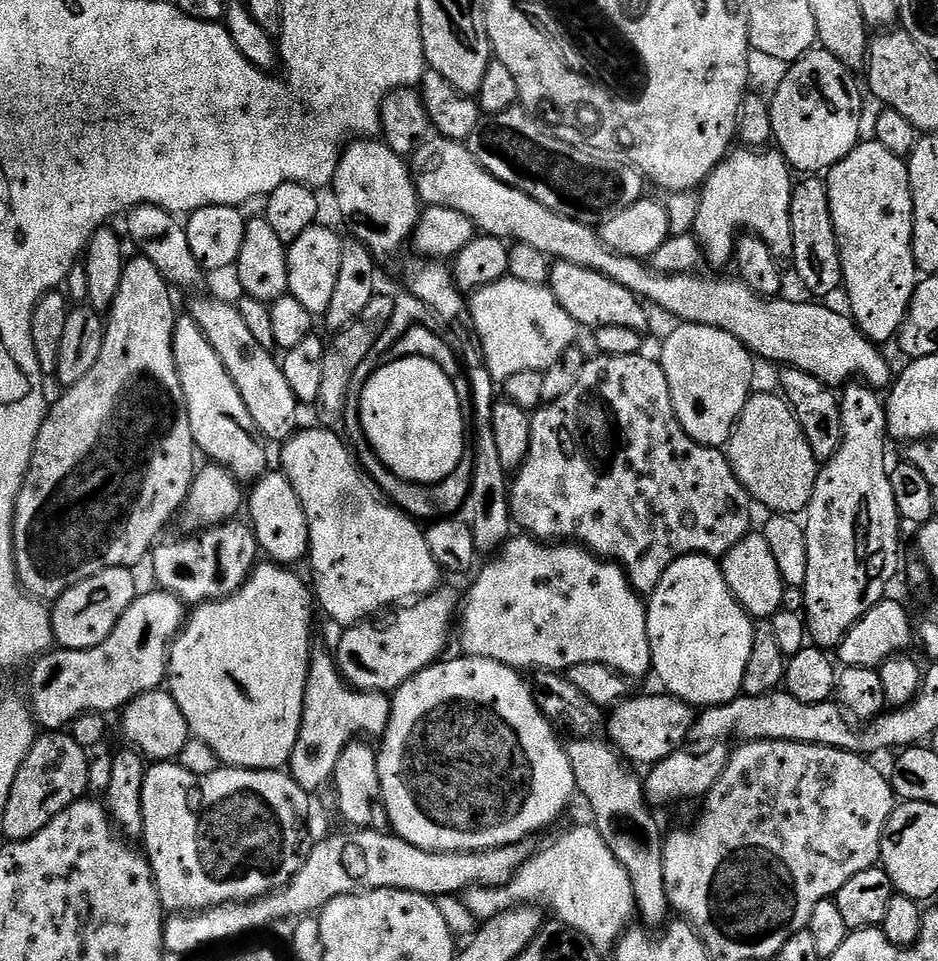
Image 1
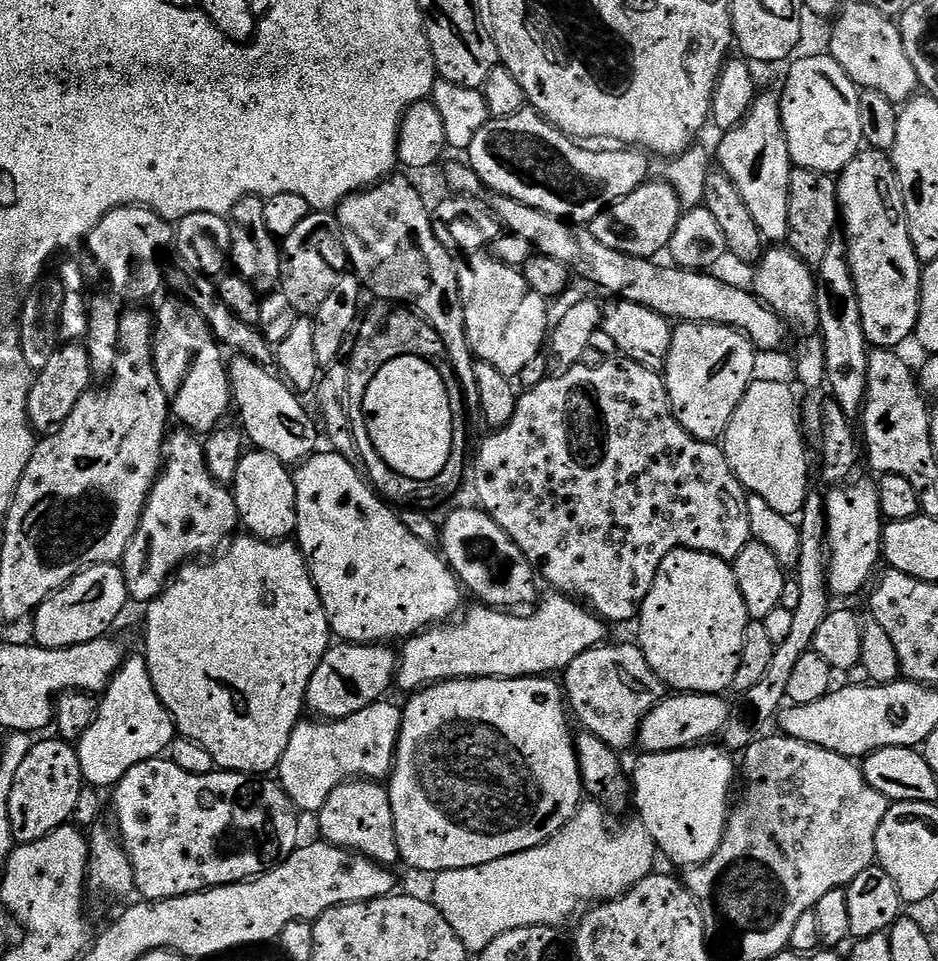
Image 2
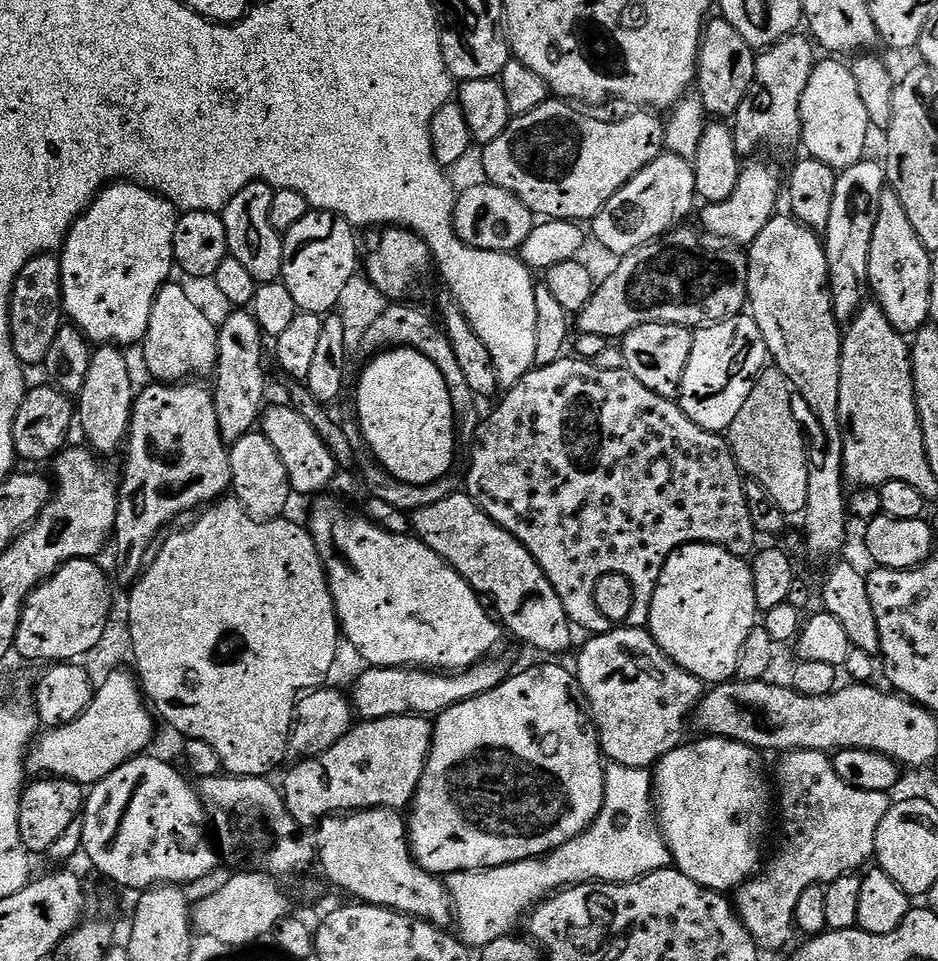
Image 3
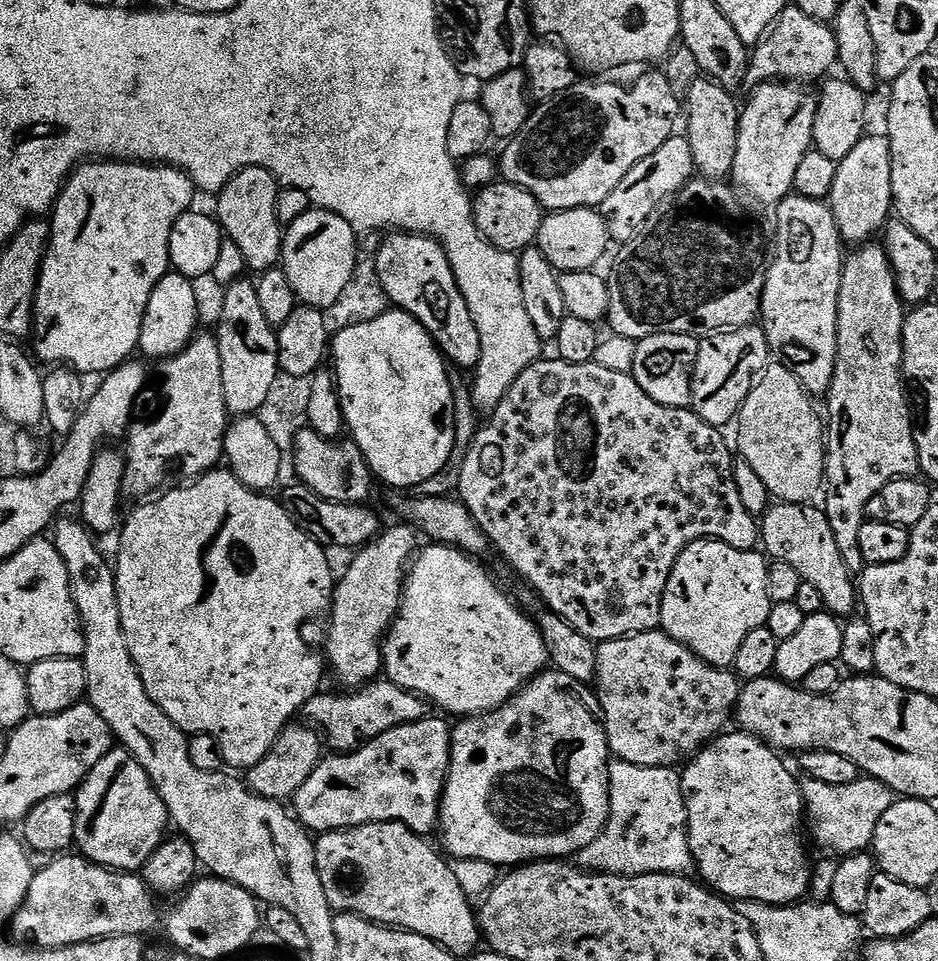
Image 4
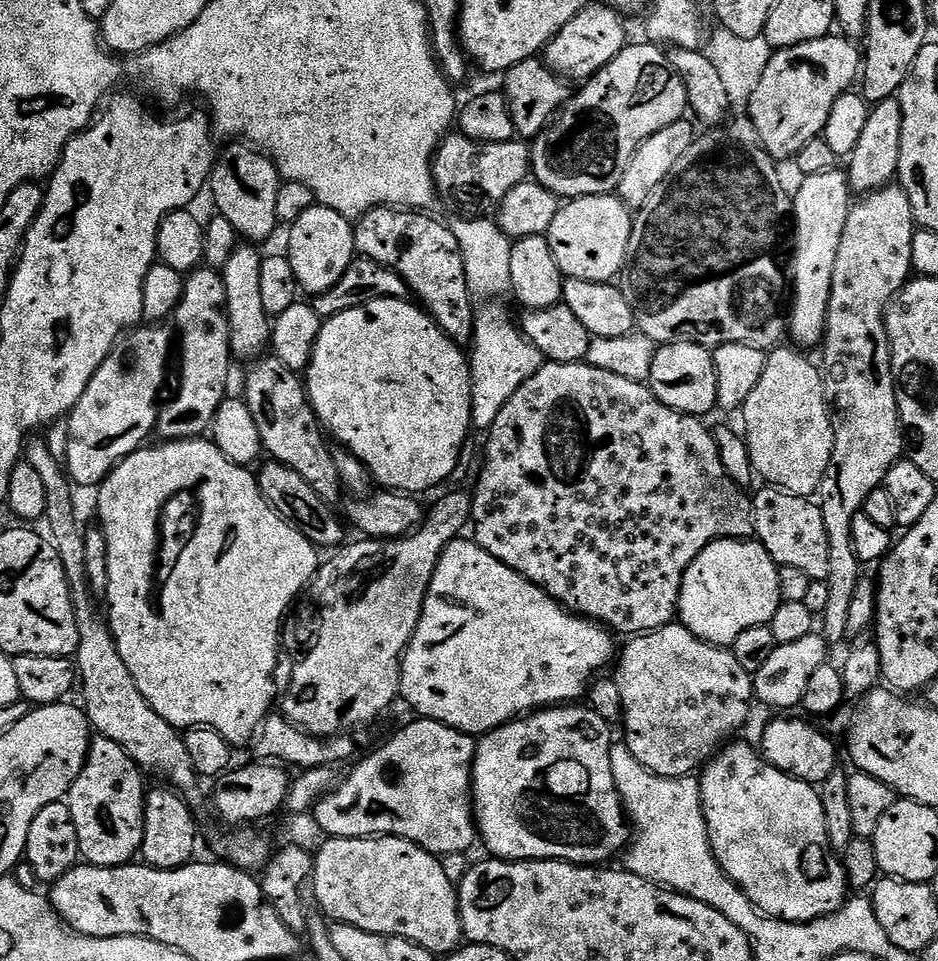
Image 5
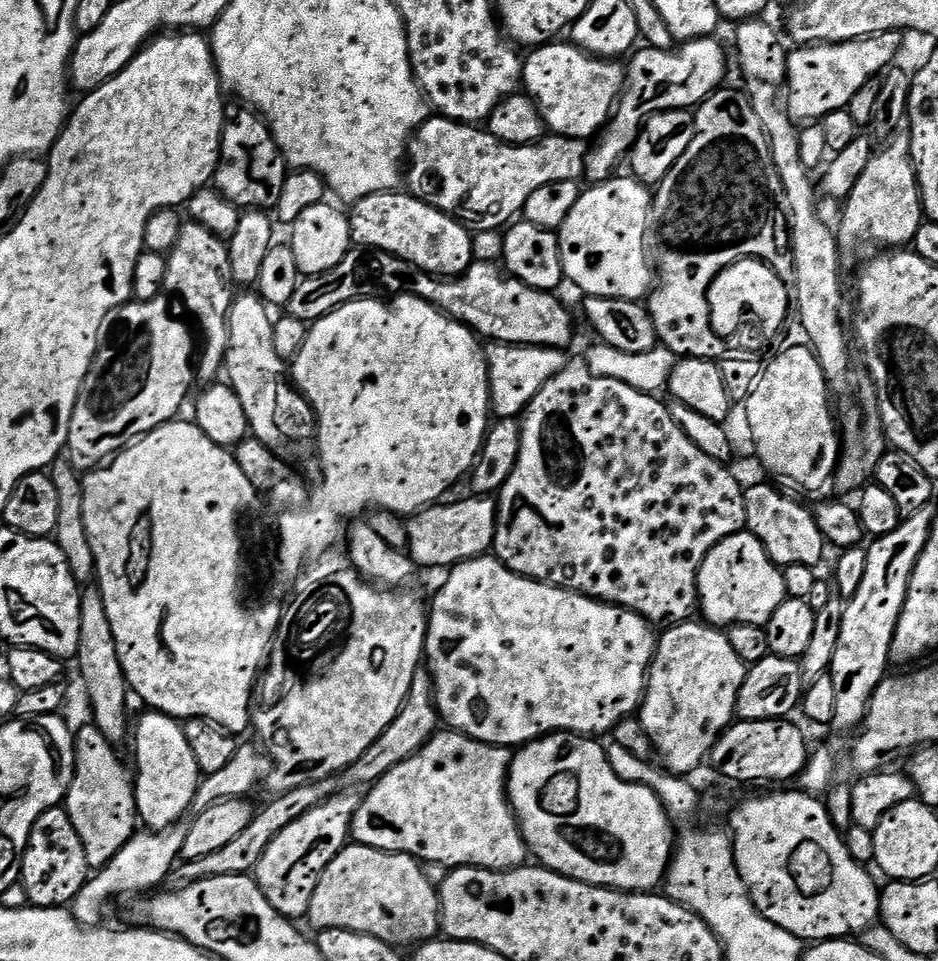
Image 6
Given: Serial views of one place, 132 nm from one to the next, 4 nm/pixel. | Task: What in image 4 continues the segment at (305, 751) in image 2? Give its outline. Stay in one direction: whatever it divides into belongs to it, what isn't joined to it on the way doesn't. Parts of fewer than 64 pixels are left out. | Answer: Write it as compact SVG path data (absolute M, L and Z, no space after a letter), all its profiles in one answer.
M432 719L394 726L394 730L386 730L386 734L378 734L378 738L364 741L353 752L325 755L314 774L302 782L290 801L296 819L312 834L337 832L339 828L378 822L398 822L405 824L411 832L425 838L431 837L431 832L435 833L440 823L440 799L444 797L444 783L452 753L452 728L447 724L449 721Z

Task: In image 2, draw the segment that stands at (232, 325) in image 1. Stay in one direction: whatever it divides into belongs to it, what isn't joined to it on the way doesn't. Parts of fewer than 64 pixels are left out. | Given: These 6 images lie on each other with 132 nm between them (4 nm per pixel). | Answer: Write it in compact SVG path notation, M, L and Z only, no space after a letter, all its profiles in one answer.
M233 355L227 365L234 408L240 411L238 424L247 443L253 449L274 454L274 458L289 466L299 465L313 455L318 448L318 424L300 405L301 397L271 367L264 367L246 356Z

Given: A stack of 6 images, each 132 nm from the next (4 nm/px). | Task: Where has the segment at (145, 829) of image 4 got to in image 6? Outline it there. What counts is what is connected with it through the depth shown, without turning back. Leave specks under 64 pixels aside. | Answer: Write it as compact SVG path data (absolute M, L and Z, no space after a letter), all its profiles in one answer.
M95 724L74 733L76 769L66 797L66 807L74 830L86 846L89 869L99 870L109 864L137 831L136 786L133 773L120 761L117 745L112 744Z

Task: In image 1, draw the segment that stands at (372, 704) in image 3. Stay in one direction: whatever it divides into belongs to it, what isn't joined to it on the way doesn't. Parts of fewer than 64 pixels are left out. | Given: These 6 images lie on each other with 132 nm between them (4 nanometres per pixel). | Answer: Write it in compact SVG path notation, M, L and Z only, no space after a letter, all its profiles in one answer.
M527 534L519 535L513 535L499 549L498 555L492 558L497 558L497 560L490 561L484 569L481 567L475 573L475 576L477 575L476 581L469 586L468 597L465 600L463 597L462 611L458 616L458 632L460 628L459 651L466 656L481 656L482 658L497 660L517 670L534 668L533 670L547 670L560 674L573 668L575 664L601 664L619 672L625 678L631 678L633 681L635 681L634 679L642 679L646 674L649 675L652 672L652 655L650 654L650 638L648 637L648 609L641 593L632 589L632 583L628 581L628 573L619 564L603 559L597 556L595 552L590 552L587 548L575 542L552 543L535 539Z

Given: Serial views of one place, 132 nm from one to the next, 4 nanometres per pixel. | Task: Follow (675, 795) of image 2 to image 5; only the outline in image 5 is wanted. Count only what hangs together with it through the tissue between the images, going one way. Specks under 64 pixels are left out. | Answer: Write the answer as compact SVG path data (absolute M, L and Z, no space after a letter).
M731 744L721 747L698 776L700 805L716 861L748 895L753 908L773 920L805 924L837 912L844 907L850 889L841 857L828 847L826 818L819 791L813 785L770 766L762 759L761 753L757 749L755 752L750 745Z

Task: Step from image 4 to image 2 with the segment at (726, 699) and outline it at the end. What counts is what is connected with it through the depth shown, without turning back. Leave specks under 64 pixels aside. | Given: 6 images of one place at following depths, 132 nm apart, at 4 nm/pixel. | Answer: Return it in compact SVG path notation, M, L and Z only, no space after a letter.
M605 642L586 650L582 654L578 654L578 658L574 658L574 662L570 662L570 666L563 669L562 691L566 697L566 704L578 719L584 723L583 729L598 738L602 738L602 742L606 742L606 746L617 750L625 750L631 744L637 743L640 727L646 718L646 714L650 714L650 710L654 710L654 706L665 695L665 685L660 683L658 677L654 674L654 670L650 670L650 662L646 662L646 658L642 654L642 650L635 643L632 644L612 644L613 642Z

